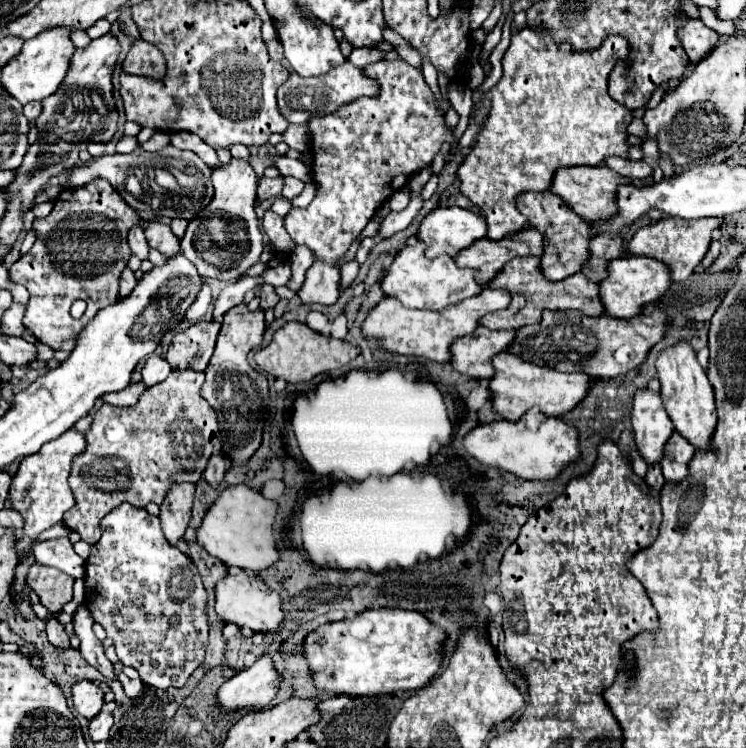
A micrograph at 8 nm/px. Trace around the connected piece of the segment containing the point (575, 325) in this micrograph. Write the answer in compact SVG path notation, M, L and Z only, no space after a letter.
M648 304L642 312L628 320L618 320L612 316L584 316L582 312L570 310L544 310L542 320L532 326L522 326L516 330L516 338L506 352L522 358L524 362L534 362L560 372L584 372L592 378L614 378L636 366L640 366L662 334L666 326L666 314L660 312L656 304Z

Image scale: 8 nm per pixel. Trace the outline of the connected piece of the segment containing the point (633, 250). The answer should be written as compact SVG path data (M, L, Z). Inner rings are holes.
M662 218L646 228L640 228L628 242L628 252L632 256L650 256L664 262L670 268L670 278L674 282L680 282L680 280L686 280L700 264L700 260L704 258L710 246L712 230L720 228L720 224L722 224L722 218L700 218L700 220Z

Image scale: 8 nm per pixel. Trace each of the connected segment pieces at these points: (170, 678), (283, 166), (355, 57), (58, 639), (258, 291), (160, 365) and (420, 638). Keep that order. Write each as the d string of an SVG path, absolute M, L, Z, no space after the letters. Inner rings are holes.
M122 502L100 522L102 536L92 544L86 560L86 606L94 622L102 624L106 636L114 640L116 654L124 666L138 670L144 684L154 688L184 686L190 674L202 664L208 644L208 618L206 618L206 590L200 574L190 558L172 546L160 530L158 516L150 516L144 508Z
M272 156L274 166L280 170L282 176L294 176L302 182L312 182L312 172L300 160L290 160L286 156Z
M354 48L352 54L348 56L348 62L352 62L358 68L362 68L366 64L372 64L372 62L382 60L382 56L384 54L380 50L376 50L376 48Z
M46 620L46 632L48 640L54 646L68 646L68 634L64 632L64 626L56 620Z
M260 282L256 288L248 291L243 302L248 304L254 297L260 298L260 308L268 310L268 308L274 308L278 304L278 294L276 294L276 288L272 284L266 284L266 282Z
M150 356L150 358L146 360L146 364L142 366L142 382L144 382L146 386L158 384L158 382L162 382L170 372L172 372L172 366L170 366L164 358L160 358L160 356Z
M378 608L378 610L366 610L364 614L358 614L352 620L328 622L316 628L314 632L306 634L304 642L300 644L300 650L310 666L312 682L320 692L362 698L362 696L394 694L394 692L408 692L422 688L432 676L438 674L438 666L442 658L440 652L442 640L444 640L444 632L432 626L422 614L410 610Z

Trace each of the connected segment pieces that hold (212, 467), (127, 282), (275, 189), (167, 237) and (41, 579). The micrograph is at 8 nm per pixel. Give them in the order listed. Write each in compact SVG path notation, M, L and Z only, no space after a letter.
M220 450L220 452L216 452L216 454L210 456L208 466L206 466L206 470L204 470L204 478L206 478L210 484L218 484L218 482L224 478L226 470L228 470L228 458L226 458L224 452Z
M125 268L120 277L120 296L128 296L132 292L132 288L136 286L136 278L134 272L130 268Z
M260 178L258 180L258 202L262 200L268 200L268 198L276 198L280 196L280 190L282 190L282 178Z
M158 220L146 222L146 240L152 248L158 248L166 258L172 258L180 252L180 240L172 234L168 224L162 224Z
M36 562L30 568L26 582L40 596L42 604L50 612L60 612L62 606L72 600L74 578L70 578L68 574L54 570L50 566L42 566Z

